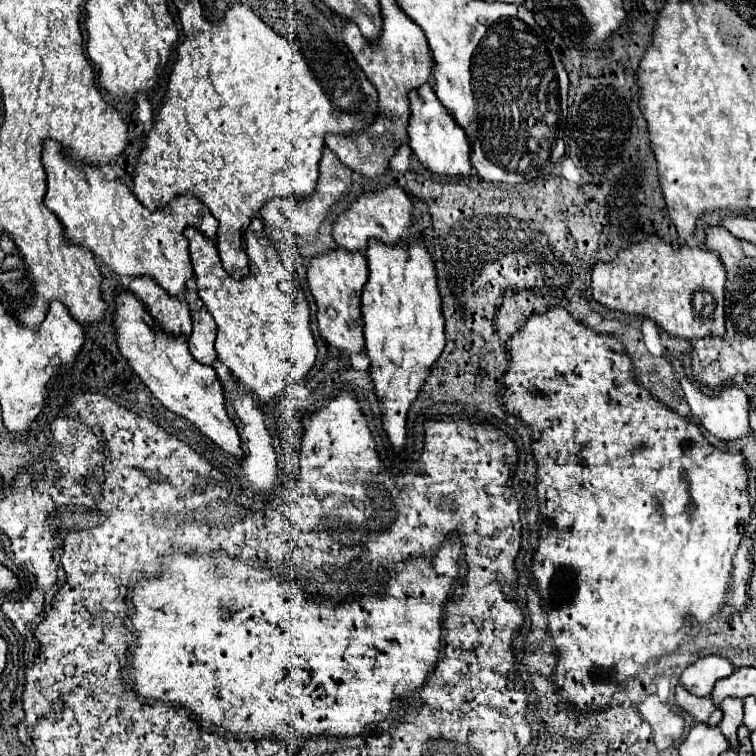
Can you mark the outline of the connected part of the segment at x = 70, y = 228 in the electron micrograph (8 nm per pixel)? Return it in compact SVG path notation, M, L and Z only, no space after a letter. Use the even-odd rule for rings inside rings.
M54 141L44 143L42 163L44 163L46 175L48 175L48 193L44 197L44 203L60 219L68 243L90 249L94 253L94 257L100 259L104 265L108 265L112 269L112 273L116 273L118 277L144 277L144 275L148 275L162 289L166 289L172 297L178 297L184 291L186 281L194 277L192 263L188 257L188 239L184 237L184 229L194 227L210 241L216 239L216 229L218 229L216 219L198 199L194 199L190 195L178 197L178 201L172 201L170 205L166 205L166 209L152 213L132 195L132 191L124 183L106 181L100 169L82 167L82 165L74 165L70 161L66 161L62 155L62 147Z

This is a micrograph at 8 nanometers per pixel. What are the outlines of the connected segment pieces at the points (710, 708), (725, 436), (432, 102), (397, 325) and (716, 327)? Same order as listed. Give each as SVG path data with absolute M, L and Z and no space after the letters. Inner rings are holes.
M682 685L676 687L676 705L680 711L686 711L696 723L716 727L722 719L722 711L710 699L694 697L692 693L686 693L686 689L682 689Z
M672 361L672 365L674 365L674 367L678 369L678 373L680 373L680 383L682 383L682 389L684 389L684 393L686 393L686 401L688 401L688 405L690 405L692 415L700 419L700 425L702 425L710 435L718 437L720 441L734 441L734 439L746 437L746 435L752 431L752 429L750 429L750 423L748 423L750 401L748 401L746 393L744 393L740 387L732 385L732 387L728 387L728 389L722 389L722 391L716 393L716 395L710 395L710 391L700 391L698 385L696 385L690 377L686 377L686 373L684 373L684 369L682 369L682 363Z
M422 85L422 89L410 93L410 105L412 105L412 117L410 117L410 149L416 153L422 167L426 167L430 173L446 175L446 177L470 177L472 165L470 165L470 143L464 133L464 129L450 117L450 111L444 109L444 105L438 101L434 89L430 85Z
M370 241L366 249L370 279L362 293L362 321L366 355L370 357L370 377L382 409L382 423L396 453L406 447L406 417L416 401L434 361L444 349L442 301L436 285L436 271L426 247L418 241L410 245L382 245Z
M658 237L618 251L612 263L596 263L592 271L592 295L600 305L628 315L648 317L662 331L686 341L708 335L722 337L724 285L726 269L718 253L686 245L674 251ZM696 293L702 293L700 305L696 303Z

